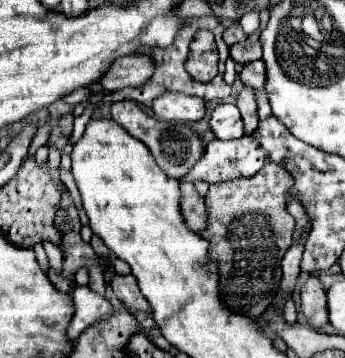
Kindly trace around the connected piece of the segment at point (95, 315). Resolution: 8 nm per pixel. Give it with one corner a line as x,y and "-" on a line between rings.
76,287
74,289
74,315
68,327
68,339
74,339
84,333
94,323
106,321
112,315
112,303
104,297
92,293
88,287

